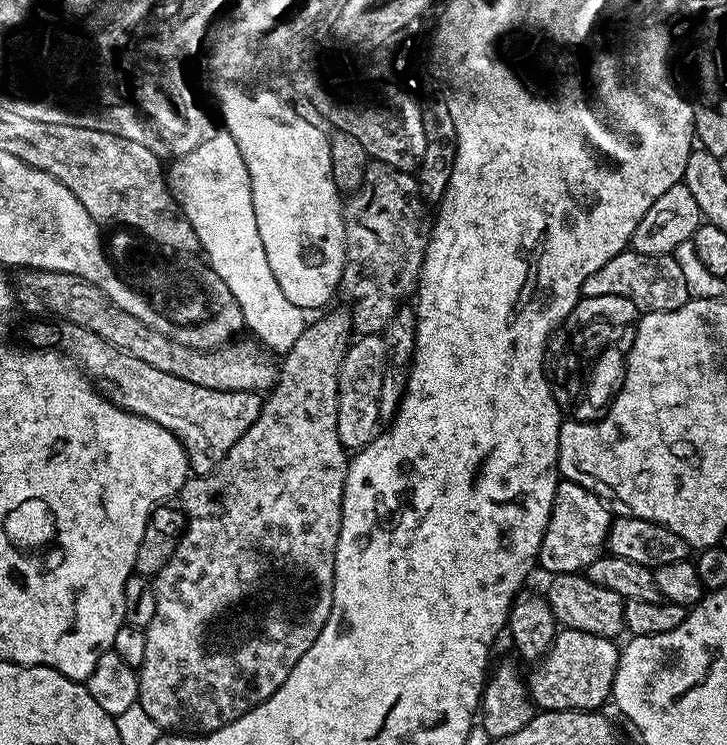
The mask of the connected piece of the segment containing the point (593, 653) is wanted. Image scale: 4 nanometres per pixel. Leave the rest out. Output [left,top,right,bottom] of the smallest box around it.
[530,630,620,710]

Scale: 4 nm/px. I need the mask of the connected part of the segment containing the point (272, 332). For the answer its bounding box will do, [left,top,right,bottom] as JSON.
[167,130,306,354]

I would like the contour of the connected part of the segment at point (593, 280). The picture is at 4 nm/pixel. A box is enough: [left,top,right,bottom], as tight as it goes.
[580,250,689,313]

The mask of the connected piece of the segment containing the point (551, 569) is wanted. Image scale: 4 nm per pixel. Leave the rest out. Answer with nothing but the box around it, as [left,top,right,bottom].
[539,479,613,574]

